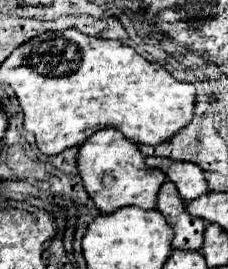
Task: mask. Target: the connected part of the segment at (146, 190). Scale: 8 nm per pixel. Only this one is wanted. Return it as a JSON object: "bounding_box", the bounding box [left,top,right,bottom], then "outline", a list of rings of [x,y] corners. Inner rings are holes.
{"bounding_box":[77,129,165,213],"outline":[[[101,129],[93,133],[85,143],[81,143],[77,153],[77,175],[83,179],[83,187],[89,197],[95,201],[101,213],[113,213],[119,207],[135,205],[141,209],[155,209],[157,205],[157,191],[165,183],[165,175],[159,169],[147,167],[145,157],[139,153],[137,145],[127,141],[115,129]],[[111,171],[115,175],[113,187],[103,187],[101,177],[103,173]]]}

